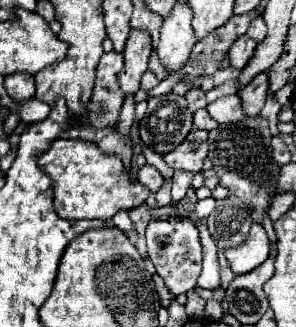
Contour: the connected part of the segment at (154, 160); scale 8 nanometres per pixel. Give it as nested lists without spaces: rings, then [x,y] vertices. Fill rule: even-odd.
[[[144,147],[144,149],[142,149],[142,155],[146,157],[146,163],[148,163],[148,165],[154,165],[164,177],[172,177],[174,171],[164,163],[164,159],[162,159],[158,153],[150,153],[150,149]]]

